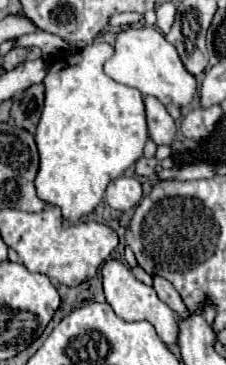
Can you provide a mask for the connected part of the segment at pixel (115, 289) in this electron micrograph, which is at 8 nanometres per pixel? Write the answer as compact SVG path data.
M110 258L102 264L102 286L104 286L104 296L108 300L108 304L114 308L114 312L128 320L128 322L134 322L134 320L148 320L154 328L156 328L156 334L160 336L160 340L164 344L174 344L178 340L178 316L176 312L172 312L172 308L168 308L168 304L164 304L156 290L152 286L146 286L142 284L140 280L136 280L132 276L132 270L122 264L120 260L116 258Z

